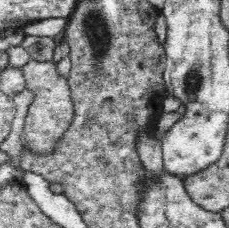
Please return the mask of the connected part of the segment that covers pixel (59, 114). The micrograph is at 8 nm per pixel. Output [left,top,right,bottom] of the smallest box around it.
[21,60,73,153]

